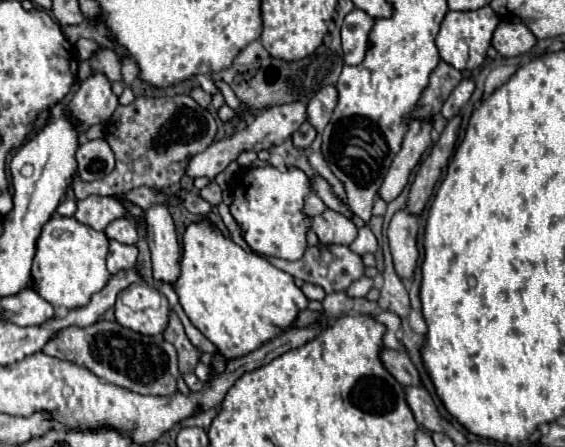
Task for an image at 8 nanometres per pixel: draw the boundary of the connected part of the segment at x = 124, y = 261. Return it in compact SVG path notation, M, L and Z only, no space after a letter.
M117 240L109 242L109 254L107 254L107 270L111 274L117 274L119 270L133 268L137 262L137 248L121 244Z

